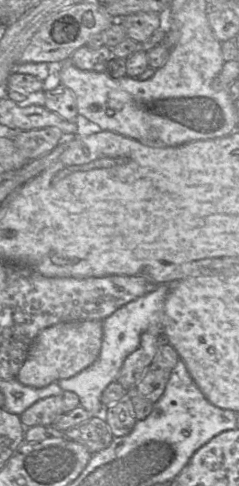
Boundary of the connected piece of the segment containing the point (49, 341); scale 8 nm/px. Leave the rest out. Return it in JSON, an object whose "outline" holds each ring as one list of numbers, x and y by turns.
{"outline":[[101,320,62,322,43,329,32,342,17,380,25,386,44,388,71,378,89,367,99,356,103,338]]}

